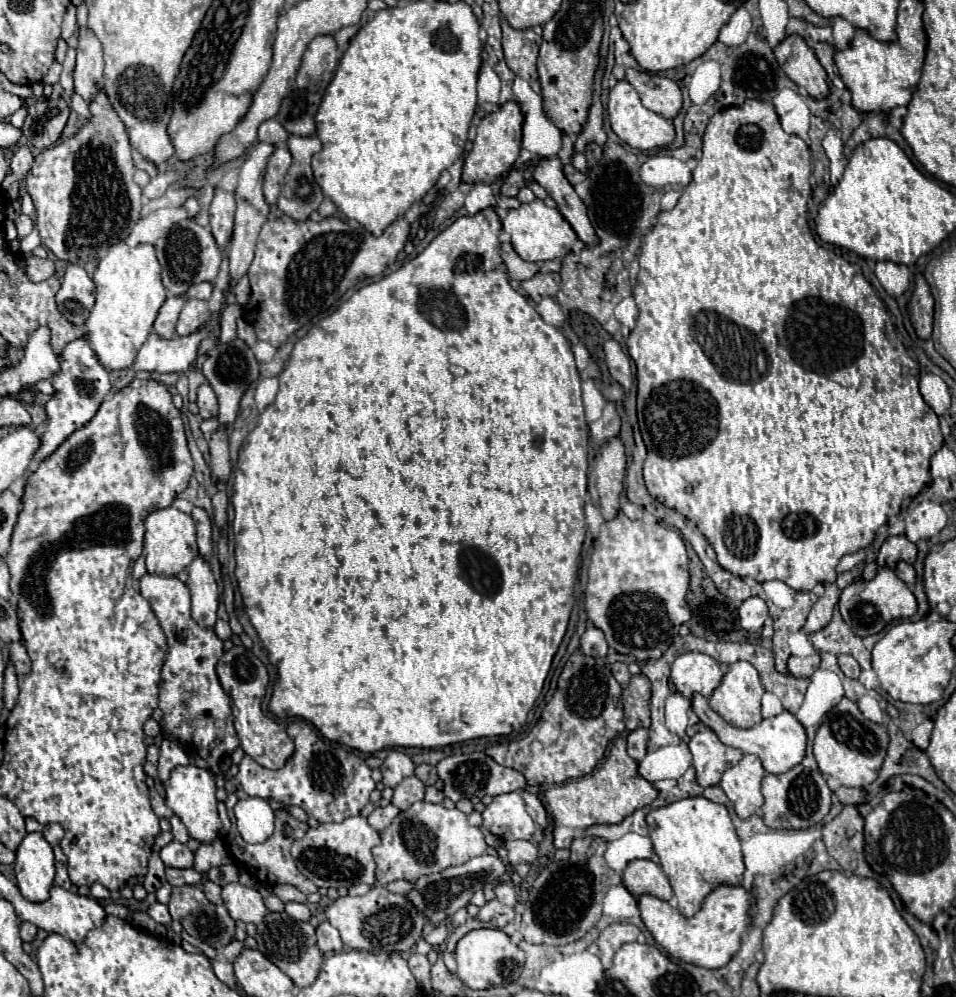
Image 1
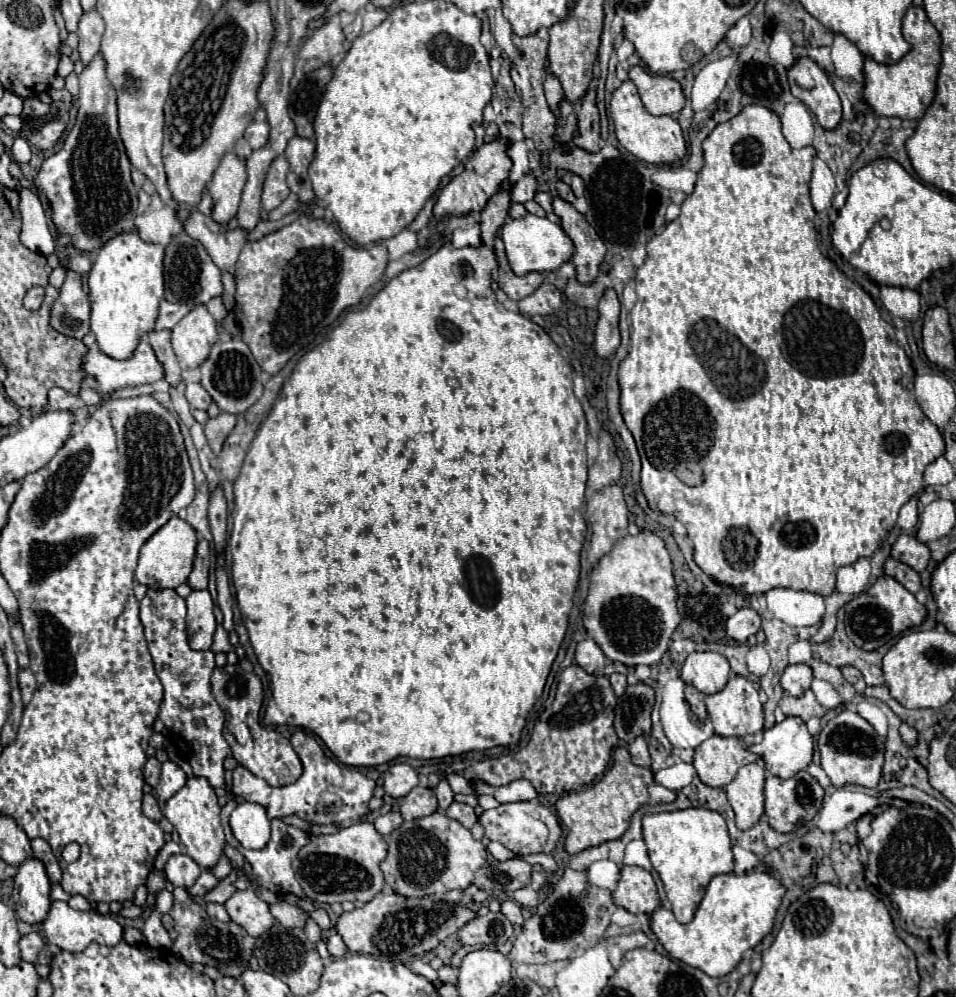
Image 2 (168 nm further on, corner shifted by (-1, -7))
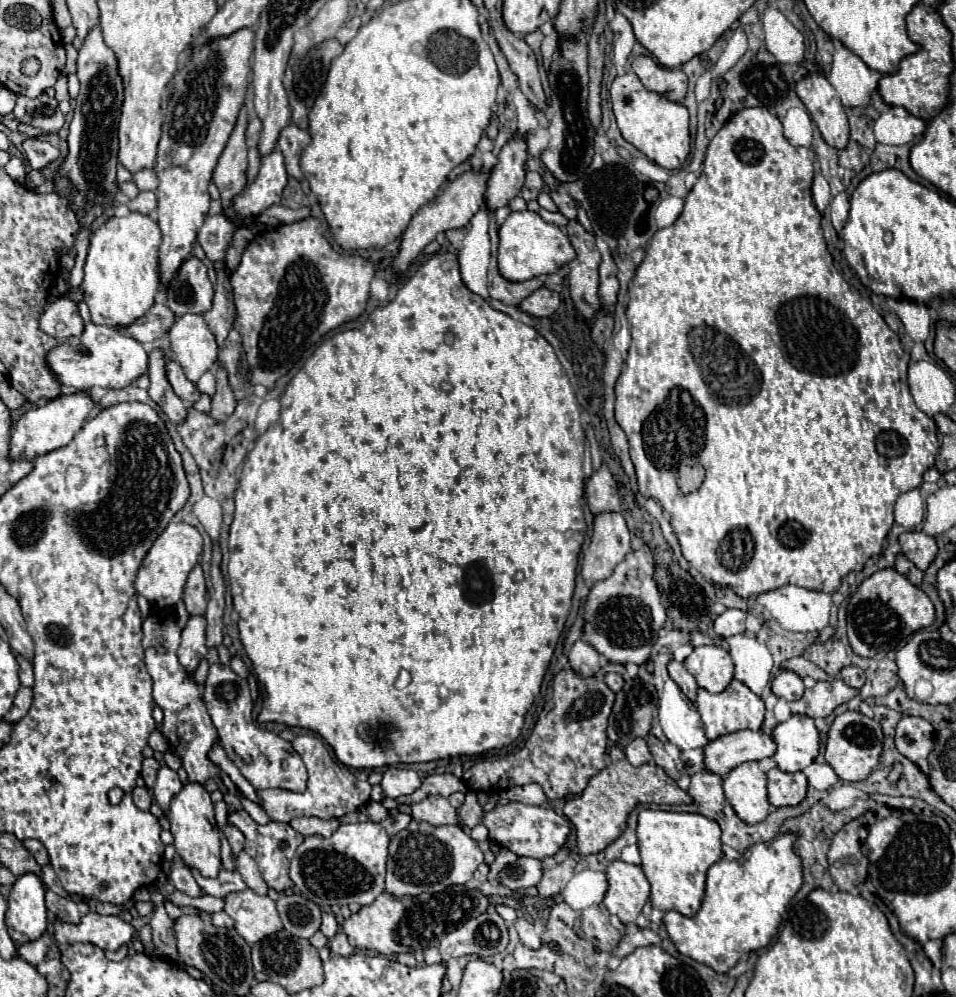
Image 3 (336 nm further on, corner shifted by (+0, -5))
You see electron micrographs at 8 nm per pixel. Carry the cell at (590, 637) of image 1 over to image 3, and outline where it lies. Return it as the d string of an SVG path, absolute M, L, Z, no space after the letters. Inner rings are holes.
M578 639L570 653L568 653L568 659L570 659L570 665L572 669L578 673L578 675L584 675L584 677L590 677L594 673L600 671L600 653L584 639Z

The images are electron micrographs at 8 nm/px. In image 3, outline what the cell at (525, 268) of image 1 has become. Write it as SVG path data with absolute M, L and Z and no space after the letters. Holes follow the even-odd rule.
M489 212L488 233L491 241L491 261L488 267L488 291L492 299L498 299L506 305L518 305L522 299L526 299L532 291L540 289L544 285L544 277L534 277L530 281L508 281L500 275L496 253L498 253L499 237L495 226L494 213Z

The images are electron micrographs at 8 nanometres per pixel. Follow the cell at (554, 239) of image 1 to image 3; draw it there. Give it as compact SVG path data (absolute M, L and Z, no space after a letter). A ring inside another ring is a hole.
M530 211L510 213L502 223L498 237L500 237L498 267L506 279L524 281L538 275L556 273L562 265L570 263L576 257L568 235L560 227L546 223L538 213L530 213Z

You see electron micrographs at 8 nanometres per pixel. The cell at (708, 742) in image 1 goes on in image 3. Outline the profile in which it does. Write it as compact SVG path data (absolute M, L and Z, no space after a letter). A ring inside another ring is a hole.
M744 729L710 741L704 747L704 765L708 771L724 777L736 765L772 757L774 751L776 751L776 745L770 735L764 735L762 731L754 733Z

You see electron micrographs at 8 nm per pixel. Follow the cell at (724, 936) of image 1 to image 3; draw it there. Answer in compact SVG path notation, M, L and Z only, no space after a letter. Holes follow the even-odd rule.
M784 833L778 835L770 845L766 843L756 843L752 845L748 851L742 853L742 857L738 861L718 861L708 869L708 879L706 879L706 895L702 901L700 911L694 917L684 917L678 911L666 911L664 913L664 927L668 931L668 937L672 939L674 947L702 963L712 967L716 973L728 973L738 959L742 957L742 953L750 953L756 949L766 947L772 937L778 933L778 925L782 919L782 913L786 911L786 905L790 903L790 899L796 895L796 891L802 885L802 873L800 873L800 859L794 855L792 851L792 843L794 843L796 835Z

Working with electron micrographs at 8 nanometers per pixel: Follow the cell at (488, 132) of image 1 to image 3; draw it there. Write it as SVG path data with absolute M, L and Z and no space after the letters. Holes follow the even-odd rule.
M470 169L470 171L462 173L460 177L456 177L452 183L448 183L446 189L444 189L436 199L432 199L430 203L426 203L424 207L420 207L420 211L412 217L408 229L404 231L400 251L398 251L396 259L394 259L394 269L396 269L396 271L406 271L408 263L410 263L430 241L434 241L440 231L466 227L468 221L472 219L472 215L474 215L480 207L484 207L484 193L486 193L486 181L488 181L488 177L490 177L490 173L484 173L484 171L478 171L478 169Z

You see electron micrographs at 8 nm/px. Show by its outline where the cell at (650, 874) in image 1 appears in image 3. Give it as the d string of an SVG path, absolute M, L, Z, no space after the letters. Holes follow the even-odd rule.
M618 859L610 863L606 875L608 891L602 905L608 909L608 913L618 915L624 925L636 923L638 913L642 911L650 897L650 883L642 867Z

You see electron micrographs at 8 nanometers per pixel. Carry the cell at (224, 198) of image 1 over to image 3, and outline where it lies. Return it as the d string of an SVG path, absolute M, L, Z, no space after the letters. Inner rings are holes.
M242 107L238 123L230 135L226 149L222 151L218 165L214 169L214 185L220 191L222 207L230 207L234 197L246 187L246 167L248 167L248 147L244 141L246 131L246 107Z

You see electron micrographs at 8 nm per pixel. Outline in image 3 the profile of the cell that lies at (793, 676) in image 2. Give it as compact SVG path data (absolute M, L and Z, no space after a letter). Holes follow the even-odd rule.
M784 669L772 681L772 691L774 691L776 697L782 697L786 701L796 701L804 693L804 683L802 683L798 673L794 673L790 669Z

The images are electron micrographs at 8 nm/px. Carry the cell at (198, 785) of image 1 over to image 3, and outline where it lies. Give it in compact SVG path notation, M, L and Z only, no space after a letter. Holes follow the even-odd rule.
M188 783L182 787L178 795L172 797L170 809L168 809L168 821L170 821L170 833L174 835L174 847L176 853L182 857L188 867L198 869L204 877L216 877L222 869L220 865L220 835L214 819L214 803L210 799L210 793L200 783Z

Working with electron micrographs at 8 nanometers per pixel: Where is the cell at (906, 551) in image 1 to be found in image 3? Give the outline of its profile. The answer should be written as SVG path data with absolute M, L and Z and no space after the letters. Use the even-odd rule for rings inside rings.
M906 531L906 533L902 533L900 535L900 547L902 547L902 553L920 571L926 571L926 567L932 563L932 559L938 553L934 537L928 537L922 531Z

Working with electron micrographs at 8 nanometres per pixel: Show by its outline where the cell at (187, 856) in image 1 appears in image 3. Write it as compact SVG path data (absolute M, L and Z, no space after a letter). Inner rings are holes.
M176 857L176 859L172 861L172 867L170 867L170 875L168 875L168 877L170 877L172 885L174 885L178 891L182 891L182 893L186 893L186 895L190 895L190 897L202 895L196 879L194 879L194 875L192 875L192 869L190 869L180 857Z

